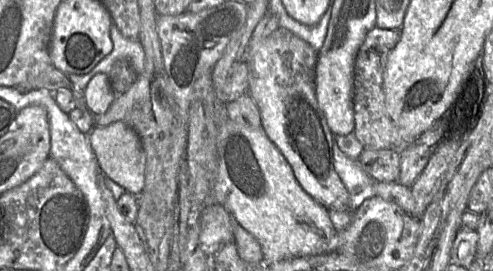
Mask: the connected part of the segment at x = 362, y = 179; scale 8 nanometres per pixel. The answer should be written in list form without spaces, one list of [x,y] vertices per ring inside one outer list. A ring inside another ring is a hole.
[[[332,141],[332,152],[335,170],[349,193],[349,212],[356,211],[368,198],[375,196],[372,179],[361,166],[359,160],[347,157]]]

